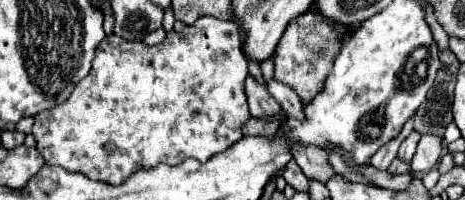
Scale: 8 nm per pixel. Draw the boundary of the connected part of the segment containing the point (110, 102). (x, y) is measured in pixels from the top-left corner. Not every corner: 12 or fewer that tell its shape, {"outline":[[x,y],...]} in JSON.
{"outline":[[236,22],[106,36],[38,114],[46,164],[120,184],[243,137]]}

